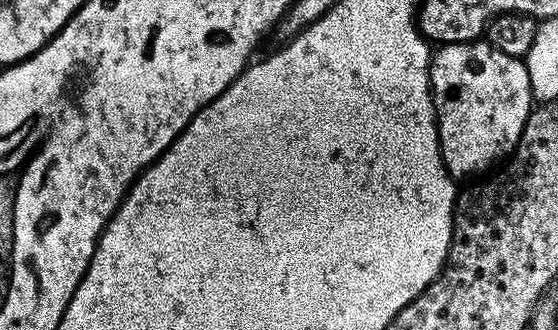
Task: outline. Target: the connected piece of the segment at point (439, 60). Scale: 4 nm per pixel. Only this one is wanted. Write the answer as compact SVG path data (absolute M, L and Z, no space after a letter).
M487 41L446 43L437 51L440 52L431 56L428 76L432 82L432 103L436 106L440 152L449 175L453 180L461 181L467 175L495 168L515 152L522 137L522 129L534 106L528 64L524 59L515 59L502 53Z

